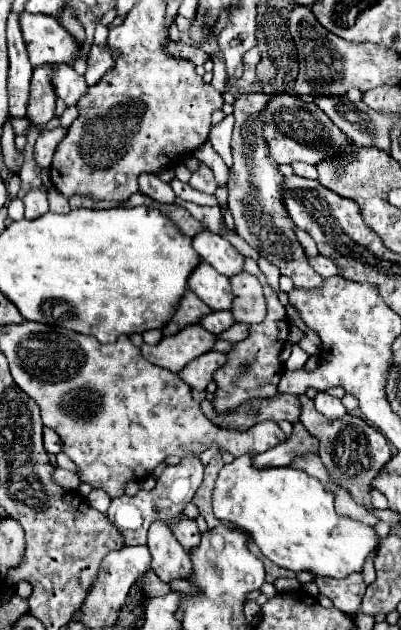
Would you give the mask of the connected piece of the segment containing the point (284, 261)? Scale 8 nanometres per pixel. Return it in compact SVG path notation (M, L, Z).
M243 92L235 98L233 104L233 116L235 116L235 128L233 128L233 140L231 140L231 152L233 152L233 166L229 168L229 208L235 220L237 234L255 248L263 258L267 258L271 264L275 264L281 274L289 276L297 288L317 288L321 286L323 278L311 268L307 262L307 256L293 232L295 224L289 218L289 212L285 210L283 200L283 174L279 170L279 164L269 158L269 148L263 140L263 118L261 112L265 110L265 104L271 102L275 94L265 92Z

